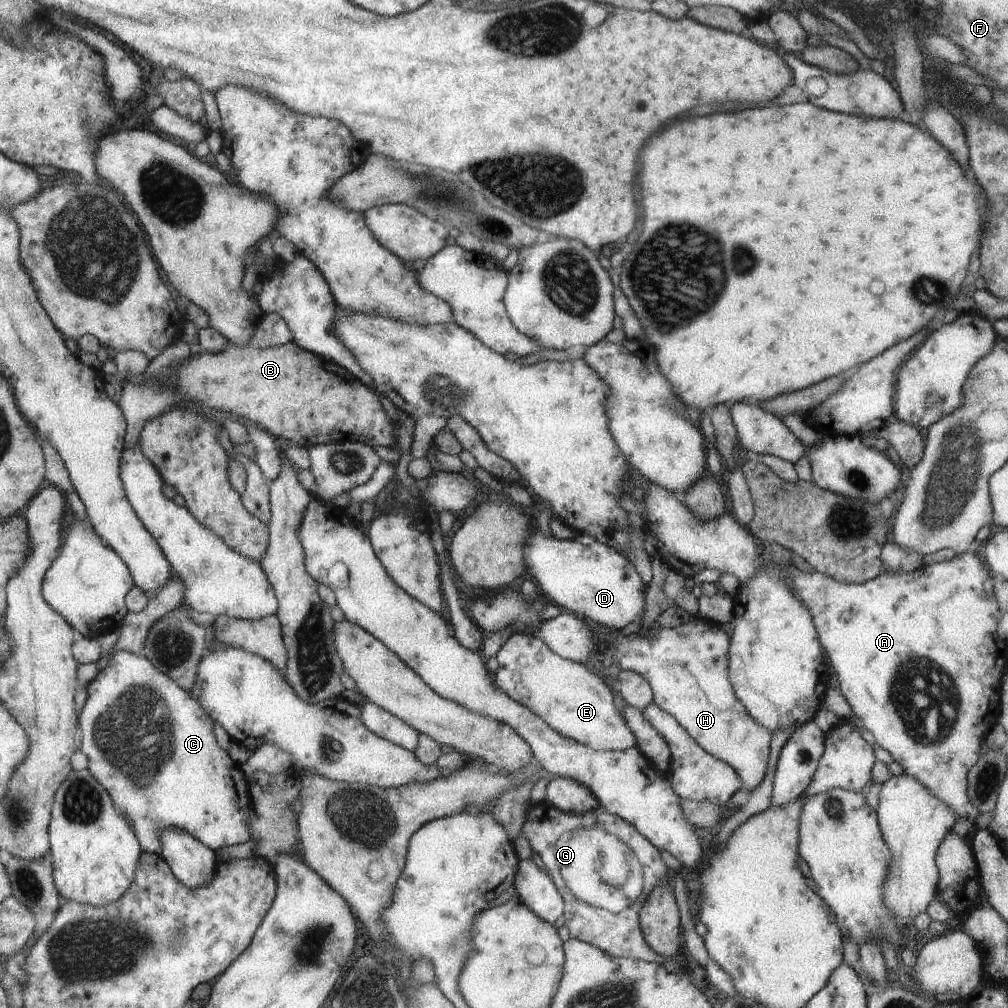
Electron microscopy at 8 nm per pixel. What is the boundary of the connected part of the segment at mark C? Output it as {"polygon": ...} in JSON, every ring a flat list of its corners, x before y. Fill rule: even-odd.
{"polygon":[[119,650,110,657,106,668,102,669,90,684,87,684,84,694,86,698,82,705,83,709,79,713,78,730,82,732,82,740,80,740,82,744,79,749,88,757,89,767,87,769,90,771,90,774,102,784,118,812,128,820,136,838,139,840,140,848,145,853,152,853,158,857,161,856,163,846,160,845,159,837,165,831,160,828,164,827,175,827,187,832,214,852,222,847,233,847,234,845,248,843,251,840,249,832,250,779,246,778,243,770,240,768,240,764,232,761,228,752,220,748,213,731,213,720,200,706,200,703,190,697,189,693,180,688,166,674,160,672,142,654,138,655,136,652]]}

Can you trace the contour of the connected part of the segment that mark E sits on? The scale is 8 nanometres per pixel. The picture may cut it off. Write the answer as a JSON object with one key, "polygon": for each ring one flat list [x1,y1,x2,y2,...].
{"polygon":[[512,633,496,654,498,669,492,681,506,696,538,715,560,736,595,751,625,751,637,748,622,712,614,706,612,688,590,665,558,656,544,641,526,633]]}

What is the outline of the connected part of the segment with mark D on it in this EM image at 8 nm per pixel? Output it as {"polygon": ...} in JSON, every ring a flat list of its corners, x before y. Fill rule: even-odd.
{"polygon":[[540,531,529,536,523,548,523,559,525,560,526,576,536,581,539,593,544,594,553,604,576,612,593,624,602,625,608,629,618,631,632,622,639,625,646,624,642,621,644,610,646,610,646,589,640,575,634,565,623,554,605,544,593,541,589,545,582,545,576,539,546,538]]}

